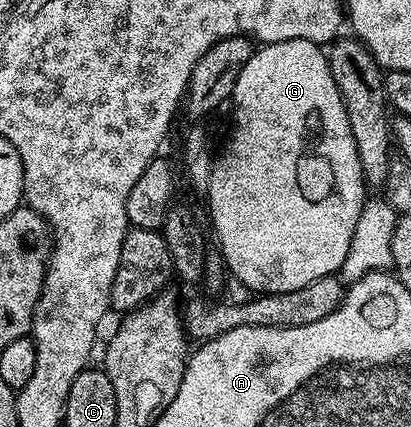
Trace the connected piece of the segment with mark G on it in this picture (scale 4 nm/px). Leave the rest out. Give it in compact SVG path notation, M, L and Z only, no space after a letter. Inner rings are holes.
M284 40L259 45L254 54L240 68L240 80L236 80L236 88L232 95L234 106L234 135L226 146L226 151L215 157L210 181L210 222L214 225L214 234L218 237L217 249L227 271L234 273L238 282L243 282L250 292L279 294L280 292L296 292L296 288L304 288L312 280L320 280L320 276L338 274L344 260L348 256L348 244L352 244L352 232L356 232L356 220L360 220L362 206L368 201L368 185L362 177L360 157L357 155L356 142L348 124L348 112L345 111L344 100L337 88L329 68L329 60L323 47L308 40Z

